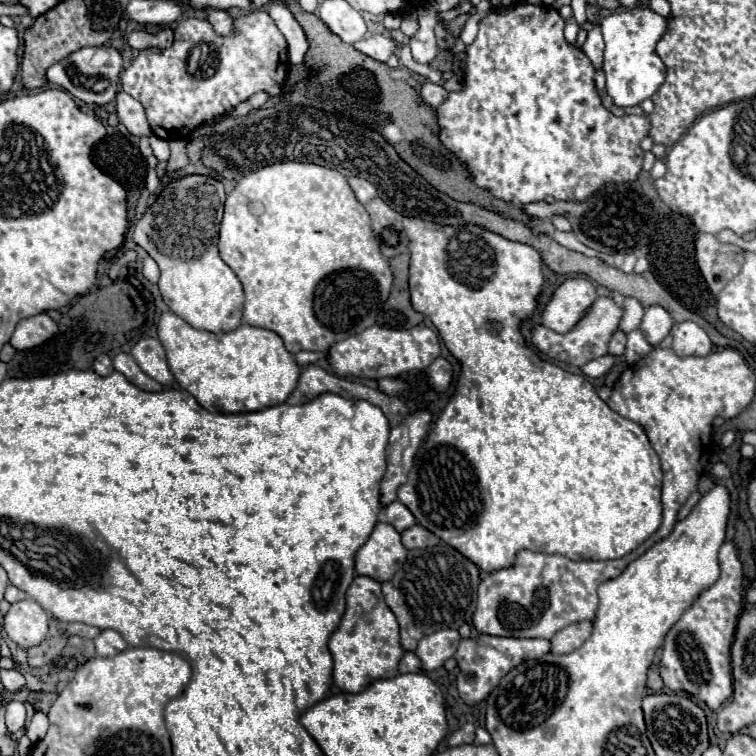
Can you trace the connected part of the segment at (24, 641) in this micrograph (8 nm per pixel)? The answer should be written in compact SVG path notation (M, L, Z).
M34 599L12 603L4 617L4 629L8 637L24 649L40 645L48 633L48 613Z

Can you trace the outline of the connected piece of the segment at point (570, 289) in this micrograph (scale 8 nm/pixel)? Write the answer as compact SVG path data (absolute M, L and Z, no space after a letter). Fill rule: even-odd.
M570 277L562 281L540 315L542 325L558 333L570 331L596 297L596 287L584 277Z

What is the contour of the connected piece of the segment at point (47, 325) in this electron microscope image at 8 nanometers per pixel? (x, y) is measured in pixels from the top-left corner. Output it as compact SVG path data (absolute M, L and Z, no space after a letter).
M46 313L32 315L32 317L28 317L28 319L22 319L22 321L16 325L10 343L12 343L18 351L32 349L32 347L48 341L52 335L56 335L56 331L58 331L58 325L56 325Z

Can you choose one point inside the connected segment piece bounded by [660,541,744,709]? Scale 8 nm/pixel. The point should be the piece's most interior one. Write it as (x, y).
(696, 655)

